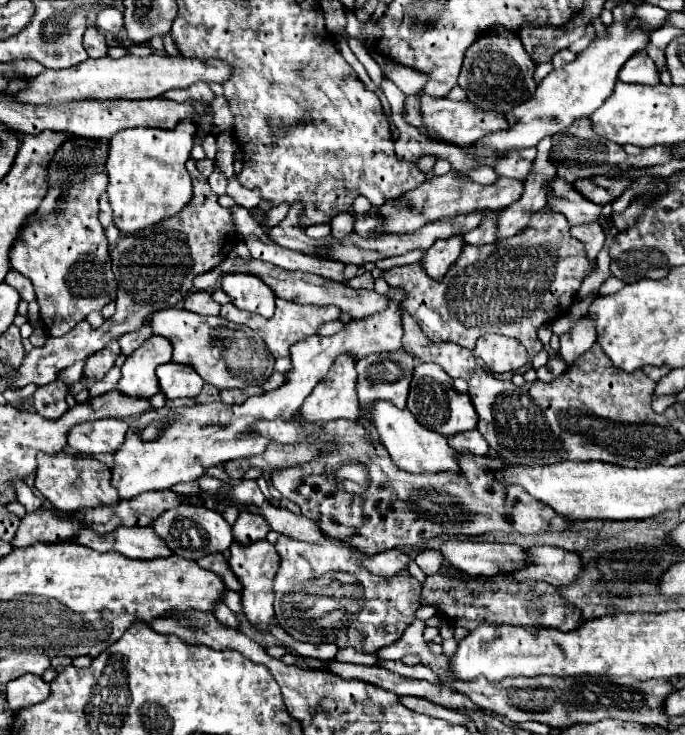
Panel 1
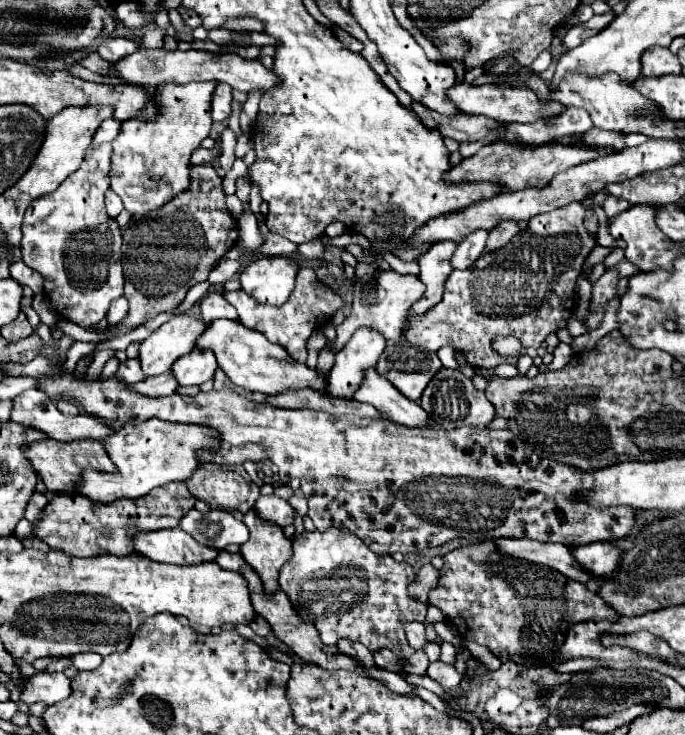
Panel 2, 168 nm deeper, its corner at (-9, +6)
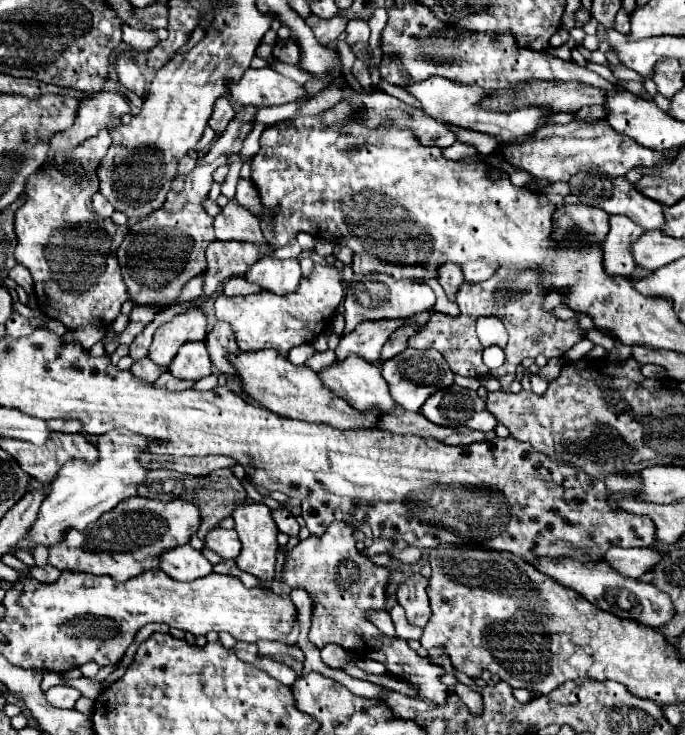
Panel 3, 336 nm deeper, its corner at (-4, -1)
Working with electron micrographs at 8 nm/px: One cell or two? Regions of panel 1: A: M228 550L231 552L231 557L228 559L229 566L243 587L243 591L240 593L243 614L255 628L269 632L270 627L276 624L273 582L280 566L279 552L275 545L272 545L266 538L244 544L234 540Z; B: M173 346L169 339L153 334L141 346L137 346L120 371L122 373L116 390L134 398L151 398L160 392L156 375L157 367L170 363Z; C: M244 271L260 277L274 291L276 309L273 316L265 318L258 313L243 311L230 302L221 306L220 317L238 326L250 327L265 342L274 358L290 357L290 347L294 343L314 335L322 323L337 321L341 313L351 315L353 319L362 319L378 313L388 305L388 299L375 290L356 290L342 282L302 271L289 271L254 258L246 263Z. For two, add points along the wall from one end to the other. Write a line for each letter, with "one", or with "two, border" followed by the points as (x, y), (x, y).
A: one
B: one
C: two, border (276, 298), (285, 298), (304, 304), (333, 304), (342, 312)

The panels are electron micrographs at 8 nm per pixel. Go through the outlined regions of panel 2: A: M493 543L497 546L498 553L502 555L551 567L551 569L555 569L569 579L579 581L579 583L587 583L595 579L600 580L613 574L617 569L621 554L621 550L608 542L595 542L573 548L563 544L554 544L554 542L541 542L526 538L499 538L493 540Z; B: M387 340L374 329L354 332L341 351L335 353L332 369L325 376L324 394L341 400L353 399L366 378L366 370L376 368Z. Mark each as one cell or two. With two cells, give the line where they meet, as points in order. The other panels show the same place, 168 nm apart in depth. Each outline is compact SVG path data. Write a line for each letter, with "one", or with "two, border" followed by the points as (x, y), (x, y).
A: two, border (571, 548), (570, 552), (573, 558), (595, 578)
B: one

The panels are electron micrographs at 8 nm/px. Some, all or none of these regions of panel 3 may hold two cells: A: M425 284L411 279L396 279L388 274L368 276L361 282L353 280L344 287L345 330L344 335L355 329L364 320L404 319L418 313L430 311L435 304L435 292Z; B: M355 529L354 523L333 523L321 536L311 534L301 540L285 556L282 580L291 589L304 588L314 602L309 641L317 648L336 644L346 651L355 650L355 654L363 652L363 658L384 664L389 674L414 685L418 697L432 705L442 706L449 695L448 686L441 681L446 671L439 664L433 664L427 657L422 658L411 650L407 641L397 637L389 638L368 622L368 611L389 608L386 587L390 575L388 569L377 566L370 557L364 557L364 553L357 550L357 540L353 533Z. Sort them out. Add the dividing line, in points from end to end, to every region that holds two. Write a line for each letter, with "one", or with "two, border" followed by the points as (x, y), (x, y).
A: one
B: one

